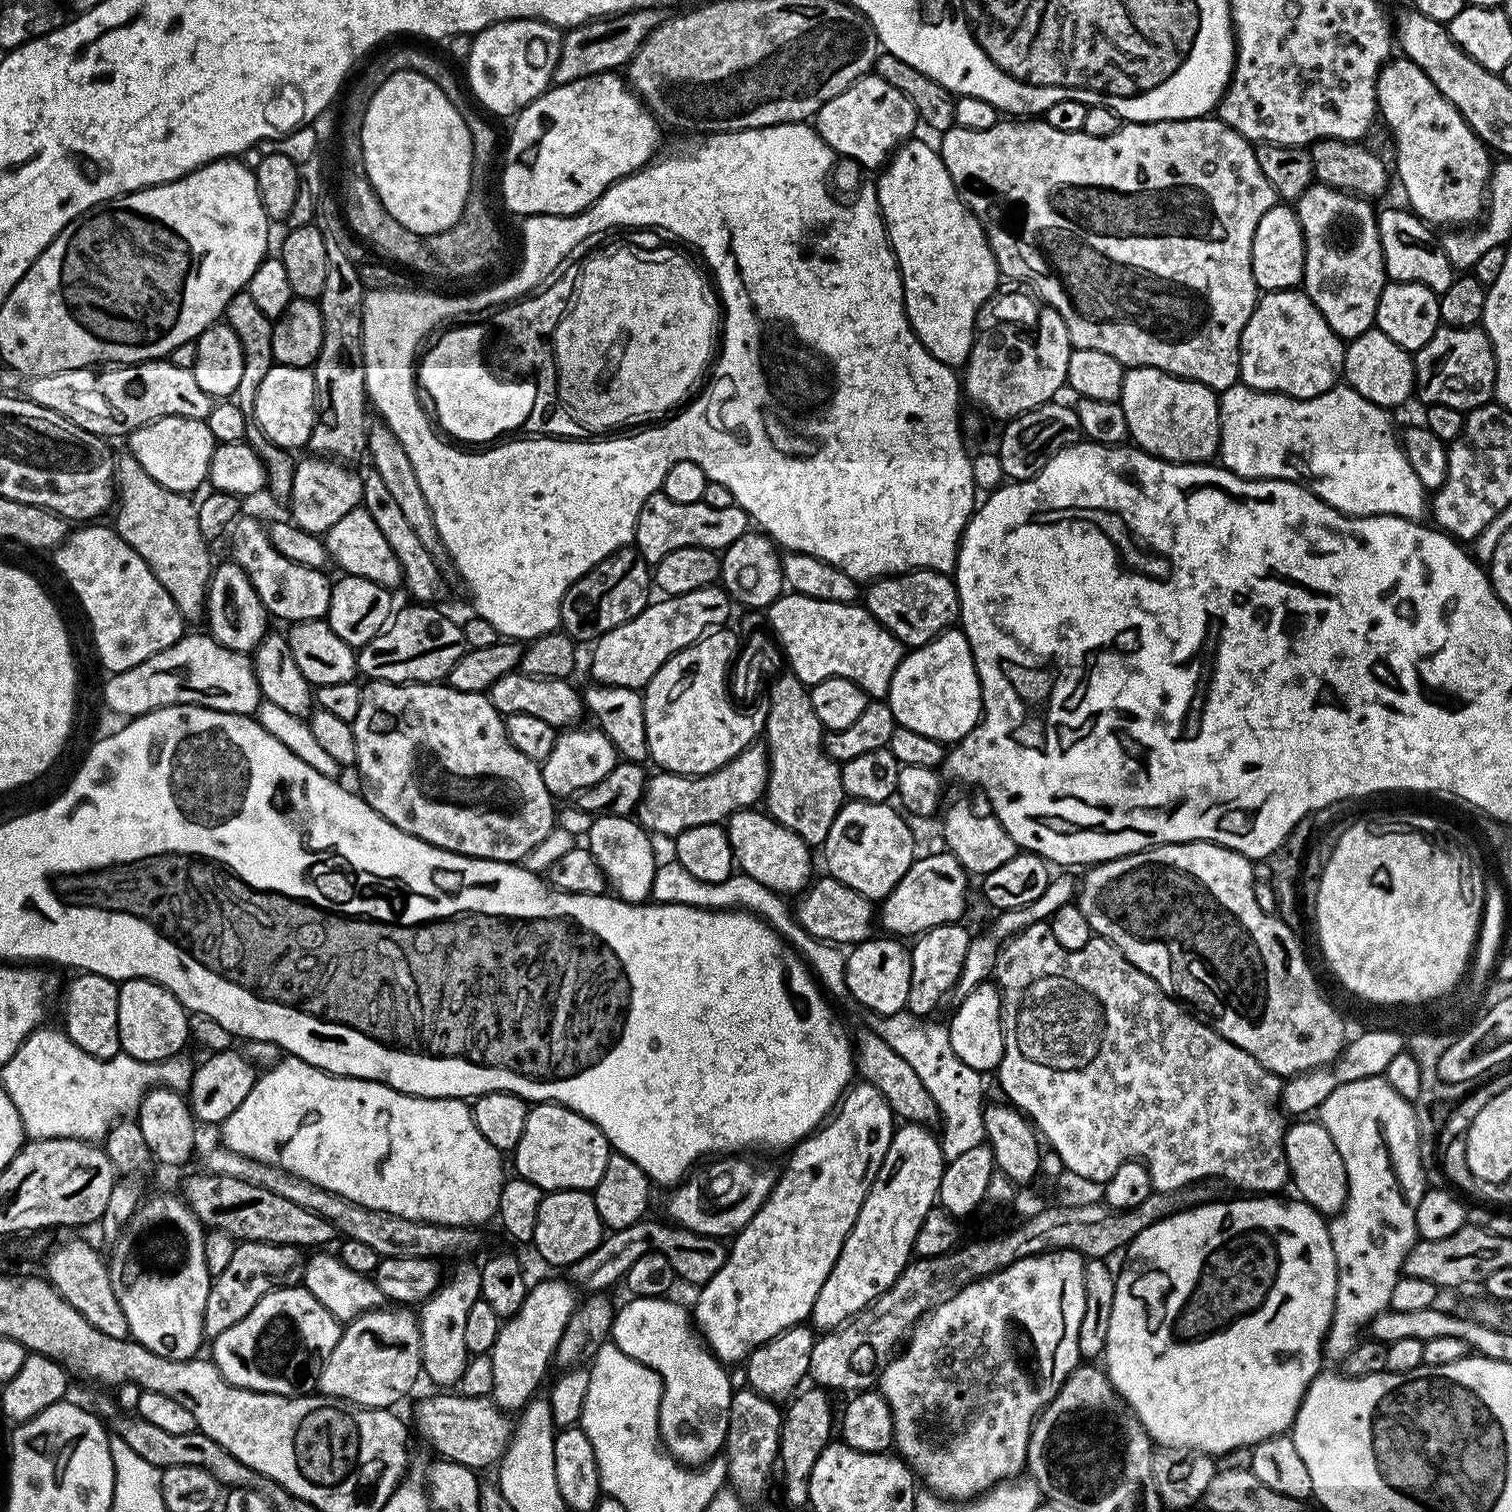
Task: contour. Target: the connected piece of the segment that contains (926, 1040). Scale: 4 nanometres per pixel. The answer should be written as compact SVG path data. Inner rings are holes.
M669 862L669 864L661 863L656 869L651 899L657 904L685 904L713 910L743 910L752 913L753 916L759 916L812 969L821 989L837 1005L840 1003L846 1011L860 1016L859 1023L863 1027L878 1034L896 1054L900 1054L913 1067L914 1074L918 1075L933 1098L937 1113L942 1120L945 1120L944 1134L940 1136L945 1161L952 1163L963 1152L985 1143L983 1112L986 1100L984 1100L982 1082L984 1078L981 1073L958 1058L950 1043L947 1025L942 1022L938 1024L934 1022L935 1020L922 1019L907 1010L880 1016L876 1011L864 1008L857 999L853 998L846 986L845 953L837 945L814 938L814 934L807 932L796 921L795 911L784 901L787 899L781 893L772 892L766 886L762 886L762 882L754 882L754 878L743 874L733 874L726 878L726 882L717 884L702 882L702 878L694 878L694 874L686 870L686 866Z

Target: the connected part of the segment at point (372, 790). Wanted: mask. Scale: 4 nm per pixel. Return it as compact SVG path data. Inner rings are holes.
M373 680L365 683L360 689L362 694L362 706L358 706L358 718L351 724L354 730L354 742L356 743L356 763L354 765L355 771L360 771L360 784L362 795L367 804L371 806L382 818L386 818L386 822L390 822L398 830L402 830L411 836L417 836L422 842L432 844L435 848L441 848L447 852L456 852L459 856L471 856L474 860L507 860L509 862L523 861L523 856L528 856L540 843L547 841L554 829L554 797L550 794L550 790L546 790L546 782L542 782L542 774L540 773L540 764L535 760L526 758L526 754L522 754L522 750L518 750L514 746L514 742L510 742L510 738L504 732L505 717L501 716L495 706L488 701L487 695L482 692L463 692L462 690L454 690L449 688L447 683L437 682L435 684L387 684L381 680Z

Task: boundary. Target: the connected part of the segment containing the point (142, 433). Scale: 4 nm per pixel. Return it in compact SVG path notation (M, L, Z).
M178 416L158 417L138 426L128 433L126 443L127 455L133 456L154 482L185 494L195 493L195 488L207 481L212 452L217 446L205 421Z

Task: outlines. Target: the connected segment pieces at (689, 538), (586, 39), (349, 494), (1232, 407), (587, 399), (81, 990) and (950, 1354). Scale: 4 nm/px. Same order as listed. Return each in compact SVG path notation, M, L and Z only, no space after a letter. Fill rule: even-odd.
M664 491L654 493L646 502L642 502L642 510L636 523L634 546L642 554L649 566L661 562L666 554L683 547L700 547L713 550L729 548L744 532L749 531L750 517L748 513L737 508L735 504L725 509L714 509L703 502L683 504L670 502Z
M636 8L632 12L621 12L618 16L606 16L602 20L589 20L577 28L567 29L563 33L558 54L558 66L554 66L552 84L565 84L574 82L578 78L586 78L590 74L602 74L623 69L631 60L632 55L642 46L642 42L660 25L662 12L659 8Z
M309 455L307 459L296 460L292 493L287 496L286 504L292 507L290 520L297 528L304 532L323 534L330 530L330 526L334 526L334 522L346 518L350 510L361 507L364 482L359 471L351 472L348 469L351 467L331 458Z
M1237 382L1234 387L1227 388L1226 391L1219 393L1218 399L1220 401L1220 451L1218 453L1218 460L1223 467L1227 468L1228 471L1233 472L1236 476L1242 476L1245 480L1295 480L1299 481L1300 476L1308 476L1311 472L1316 472L1312 476L1312 481L1310 481L1310 487L1313 492L1316 493L1320 499L1325 500L1331 508L1336 508L1339 512L1343 512L1346 516L1400 516L1404 520L1415 520L1419 521L1421 519L1420 516L1425 515L1426 512L1426 489L1422 486L1422 482L1418 482L1418 474L1414 474L1414 466L1410 466L1410 462L1408 461L1408 455L1404 452L1402 447L1401 437L1398 435L1398 432L1395 432L1392 429L1392 416L1393 413L1386 408L1380 408L1374 402L1370 402L1366 398L1362 398L1362 394L1358 394L1353 388L1349 388L1347 386L1337 386L1332 388L1328 392L1323 392L1321 396L1315 396L1314 398L1310 398L1309 400L1295 400L1293 396L1284 396L1280 392L1259 392L1256 388L1247 388L1246 385L1242 382Z
M620 240L617 244L612 244L609 248L604 248L601 252L596 252L584 265L580 268L580 277L576 280L576 288L574 287L574 295L571 304L568 305L568 311L565 312L563 318L558 322L555 332L552 334L552 347L553 349L560 350L560 348L569 348L569 352L555 353L556 360L556 388L560 392L560 397L562 402L569 408L571 415L574 417L576 415L576 420L580 424L585 424L588 428L593 428L596 432L608 432L611 428L636 428L639 424L652 424L655 420L660 420L663 416L668 416L672 411L675 410L676 404L680 404L684 400L684 395L691 390L696 384L696 379L704 372L704 367L708 364L708 359L712 356L712 335L716 332L716 308L714 305L708 301L708 296L704 293L704 280L700 277L699 272L696 270L695 266L691 264L690 261L686 260L684 257L679 256L672 248L639 248L636 244L631 244L628 240Z
M81 971L68 984L64 992L63 1031L86 1054L99 1060L109 1060L121 1055L118 1038L118 994L117 981L93 972Z
M1068 1248L1061 1252L1042 1252L1039 1256L1027 1256L1018 1262L1014 1262L1010 1266L1006 1266L1001 1272L995 1272L989 1276L984 1276L981 1280L975 1280L973 1284L967 1284L964 1288L958 1288L951 1296L944 1297L931 1312L925 1312L921 1316L920 1321L917 1322L911 1332L906 1337L906 1343L897 1351L889 1364L884 1365L884 1369L880 1371L880 1378L878 1381L878 1391L884 1400L890 1406L892 1411L892 1425L894 1426L894 1434L892 1435L892 1443L895 1451L898 1453L901 1460L912 1469L917 1481L927 1491L933 1492L935 1496L953 1502L967 1502L977 1499L984 1495L990 1488L995 1488L997 1484L1002 1484L1011 1481L1013 1478L1019 1477L1025 1471L1028 1463L1028 1443L1032 1437L1032 1425L1035 1424L1037 1416L1043 1412L1044 1407L1048 1405L1053 1398L1058 1394L1058 1390L1062 1390L1062 1386L1066 1382L1066 1378L1074 1369L1081 1363L1082 1357L1078 1350L1078 1329L1082 1327L1082 1314L1086 1310L1086 1290L1084 1289L1084 1261L1085 1257L1078 1255L1076 1252L1071 1252Z

